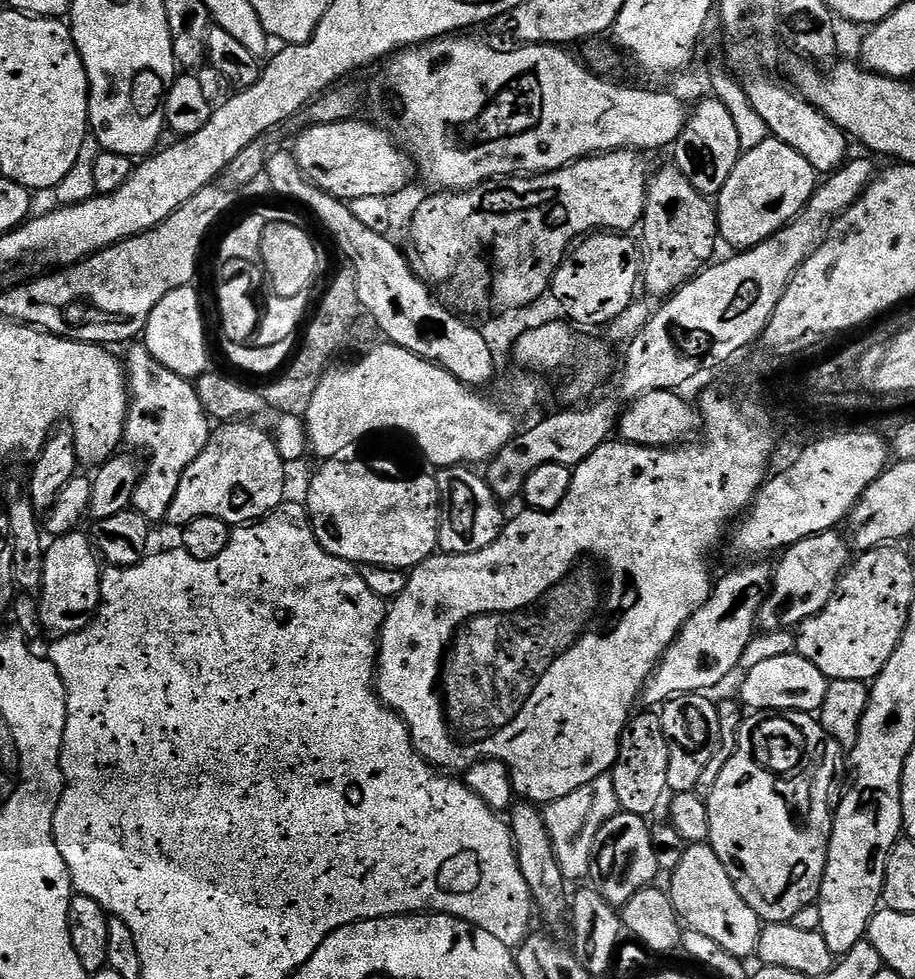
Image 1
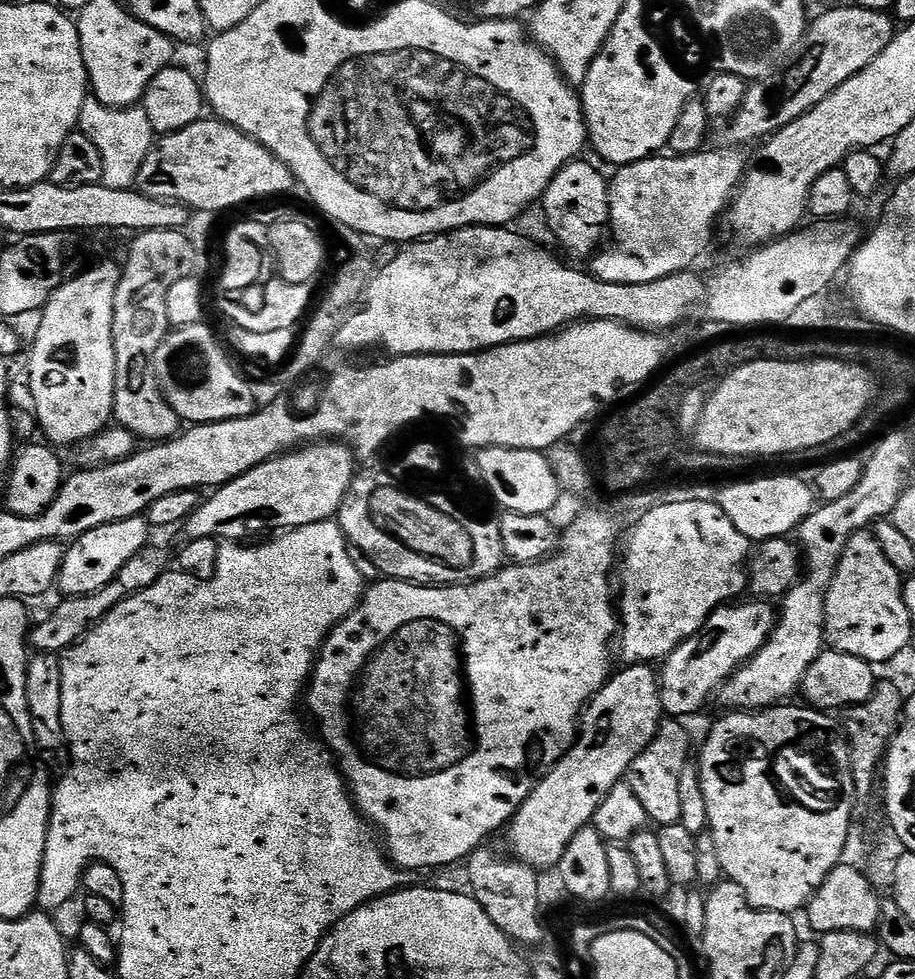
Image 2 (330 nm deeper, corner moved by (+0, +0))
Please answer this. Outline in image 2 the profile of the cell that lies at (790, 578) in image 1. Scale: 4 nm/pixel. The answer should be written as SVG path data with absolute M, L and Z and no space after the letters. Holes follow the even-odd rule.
M751 598L745 604L725 603L710 614L700 630L685 642L679 644L658 668L658 691L660 694L660 707L663 715L668 718L685 718L692 716L708 700L708 695L715 693L727 681L728 677L746 664L754 654L767 642L769 634L776 627L778 612L771 608L769 601L764 598Z

